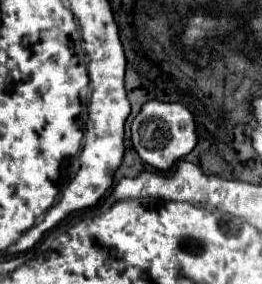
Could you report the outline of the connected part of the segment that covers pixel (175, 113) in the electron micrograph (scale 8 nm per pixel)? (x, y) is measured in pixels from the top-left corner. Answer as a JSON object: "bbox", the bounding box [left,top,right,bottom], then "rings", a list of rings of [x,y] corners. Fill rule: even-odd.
{"bbox":[131,100,197,170],"rings":[[[157,100],[145,102],[141,112],[131,124],[131,132],[133,132],[133,148],[137,150],[139,158],[157,170],[171,170],[175,162],[187,156],[197,144],[193,114],[181,104],[165,104]]]}

